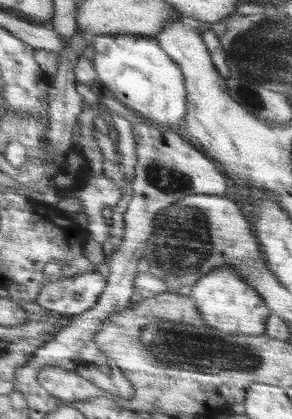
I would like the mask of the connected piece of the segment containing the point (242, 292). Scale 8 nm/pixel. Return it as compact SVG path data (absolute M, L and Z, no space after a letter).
M216 267L216 269L206 273L204 277L198 279L191 286L190 296L194 298L194 303L202 315L206 325L214 327L220 334L224 335L262 335L266 329L266 321L271 314L270 309L266 307L265 301L258 295L244 279L240 279L240 275L232 269L232 267Z

